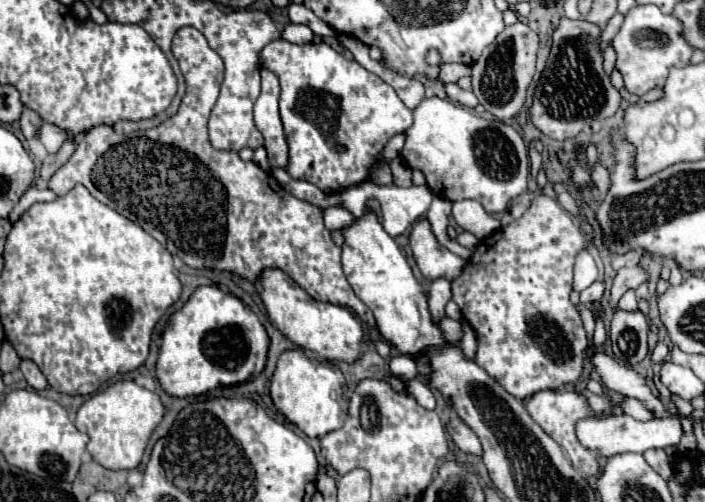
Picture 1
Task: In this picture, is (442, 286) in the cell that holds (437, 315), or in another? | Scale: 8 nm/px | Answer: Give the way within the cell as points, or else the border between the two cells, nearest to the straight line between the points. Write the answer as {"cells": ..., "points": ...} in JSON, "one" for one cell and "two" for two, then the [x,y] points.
{"cells":"one","points":[[434,291]]}

